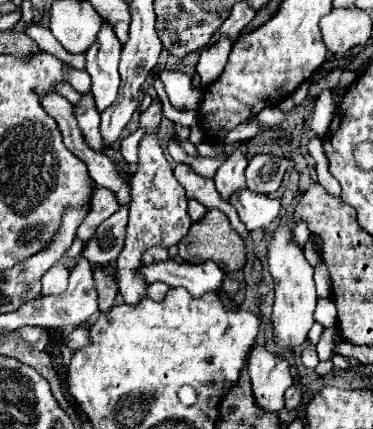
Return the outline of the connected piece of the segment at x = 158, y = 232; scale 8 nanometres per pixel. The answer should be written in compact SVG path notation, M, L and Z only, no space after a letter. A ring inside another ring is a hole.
M152 102L152 106L140 114L140 128L146 130L144 138L138 144L138 168L136 172L128 178L130 184L130 220L128 220L128 228L126 228L126 244L116 260L118 264L118 286L120 286L120 294L124 298L124 304L136 306L142 298L146 298L146 290L148 290L148 282L144 280L144 274L140 272L142 268L142 260L140 256L148 250L148 248L170 248L174 244L178 244L186 234L188 228L192 224L188 212L186 212L186 194L184 188L176 182L174 174L172 174L172 166L164 156L164 150L160 146L158 140L158 130L160 130L160 120L162 120L162 106L160 102Z

